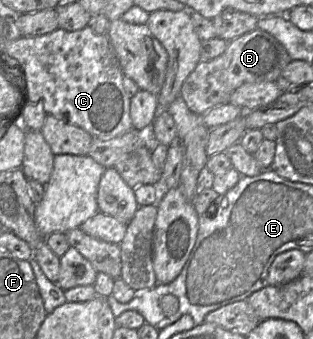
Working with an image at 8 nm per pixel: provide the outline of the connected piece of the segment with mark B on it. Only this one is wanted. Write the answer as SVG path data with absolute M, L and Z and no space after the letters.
M256 28L228 42L226 50L211 60L201 60L183 82L180 97L195 114L229 102L230 95L245 83L275 82L291 61L285 47L268 32Z

